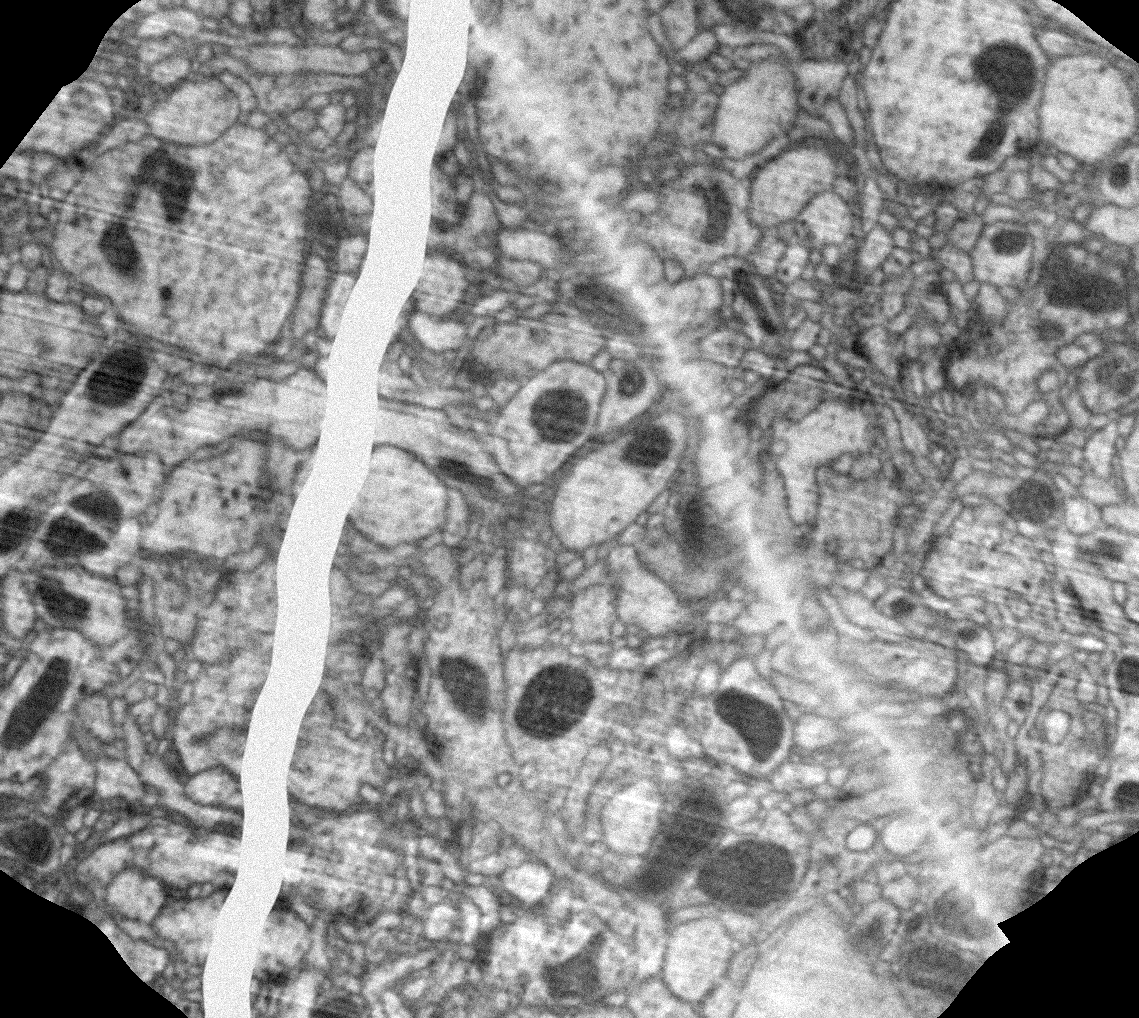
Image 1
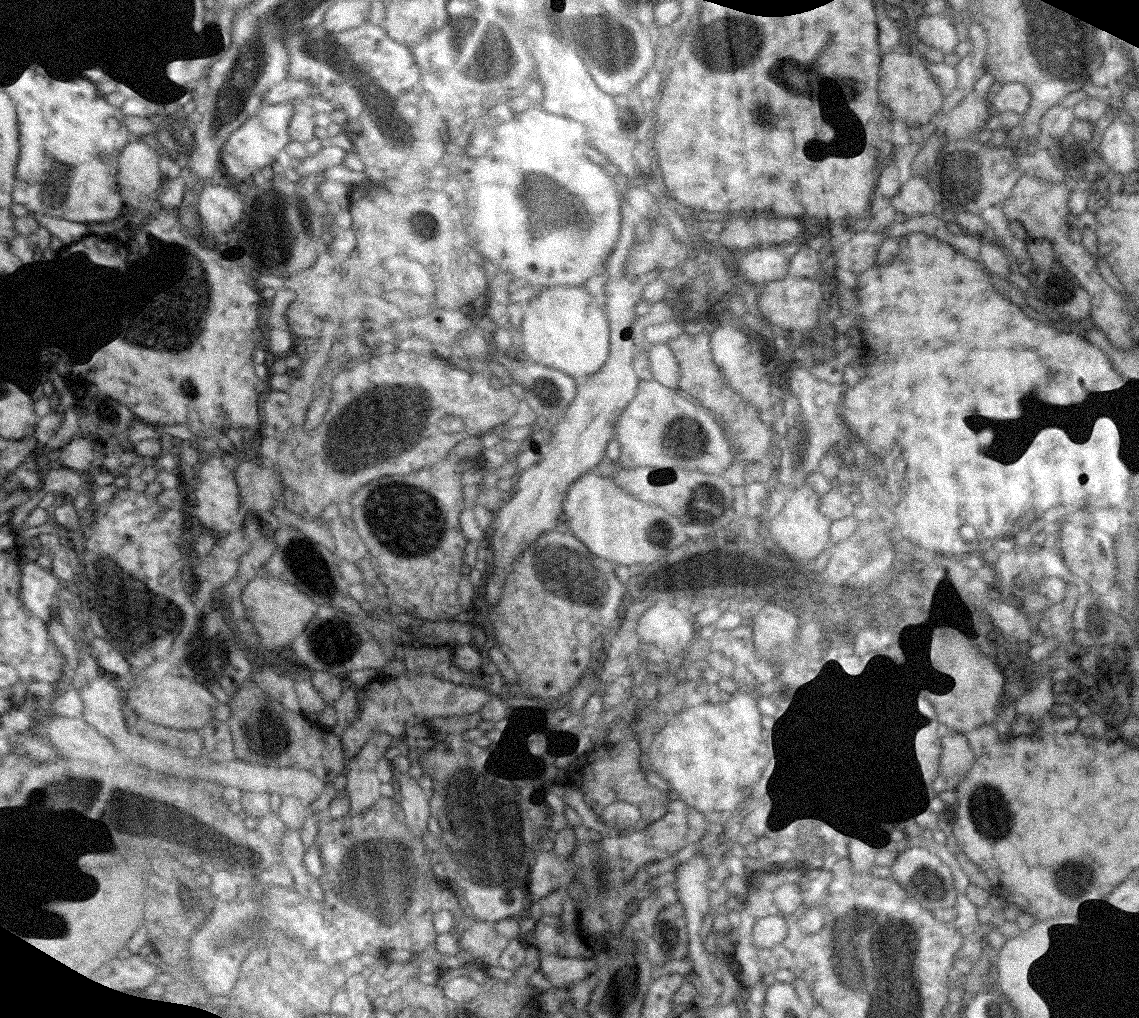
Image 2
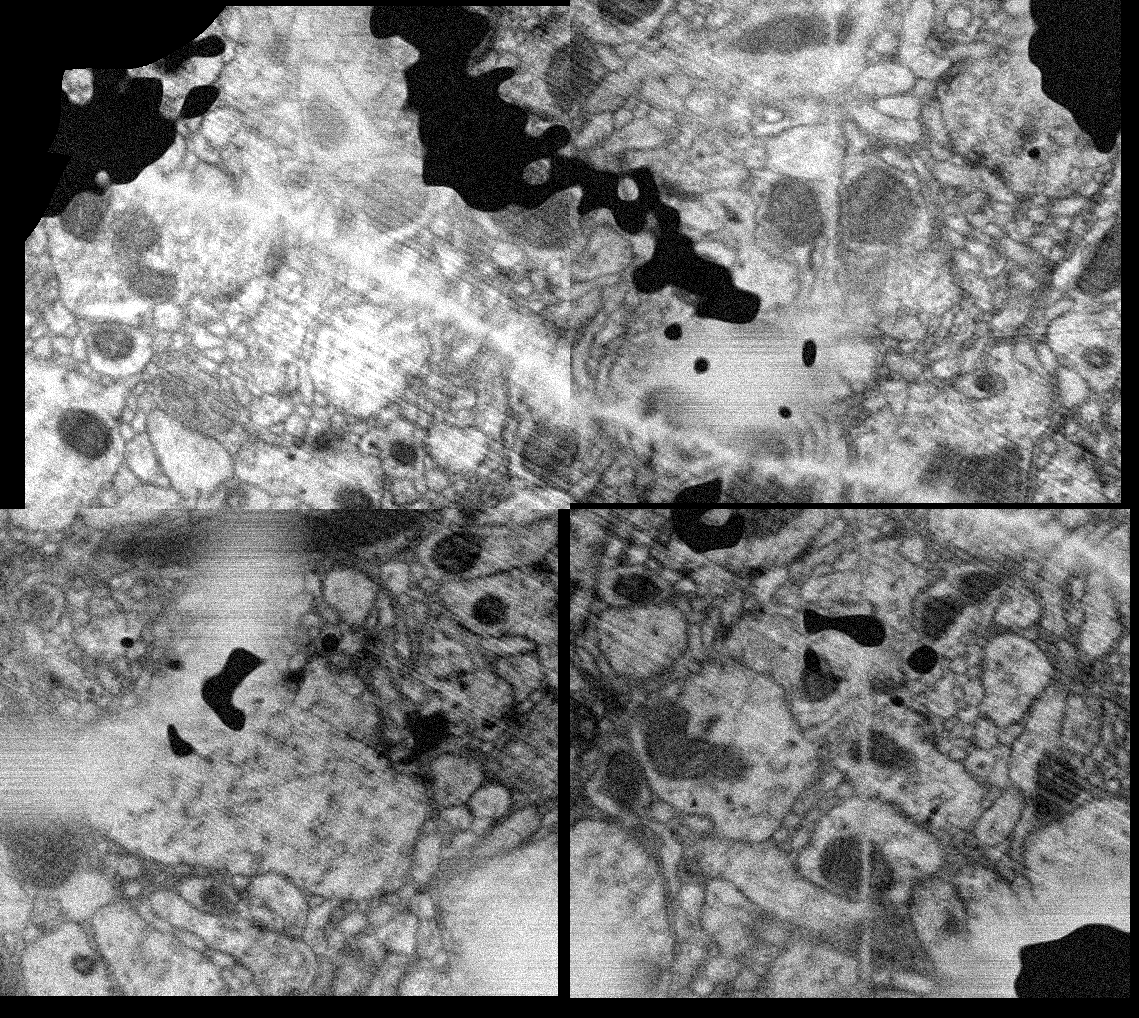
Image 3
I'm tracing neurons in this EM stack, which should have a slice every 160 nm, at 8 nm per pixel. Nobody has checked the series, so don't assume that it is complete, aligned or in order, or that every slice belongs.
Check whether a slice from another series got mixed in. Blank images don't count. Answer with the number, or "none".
none

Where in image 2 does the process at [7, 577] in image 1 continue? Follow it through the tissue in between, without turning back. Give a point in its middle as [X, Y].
[348, 11]

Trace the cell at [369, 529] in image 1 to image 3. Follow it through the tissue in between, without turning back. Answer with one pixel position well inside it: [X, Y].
[638, 642]

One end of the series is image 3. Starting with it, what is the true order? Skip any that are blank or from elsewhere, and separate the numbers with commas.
3, 2, 1

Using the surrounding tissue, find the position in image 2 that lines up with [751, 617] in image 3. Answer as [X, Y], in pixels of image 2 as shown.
[463, 319]

